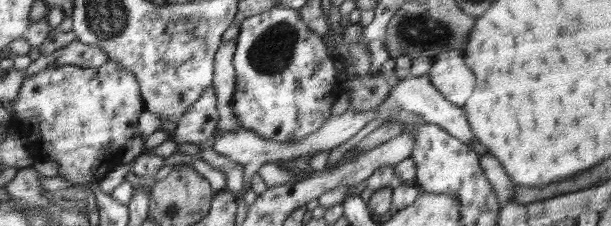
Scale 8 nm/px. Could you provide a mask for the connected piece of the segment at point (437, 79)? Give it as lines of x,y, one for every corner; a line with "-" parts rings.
460,51
442,52
428,72
431,84
451,104
462,107
475,88
473,72
463,64

